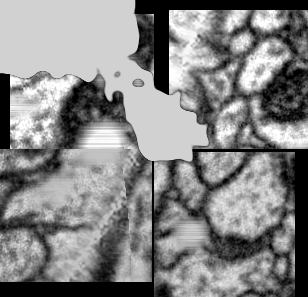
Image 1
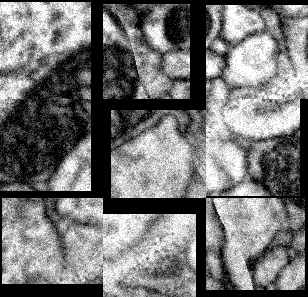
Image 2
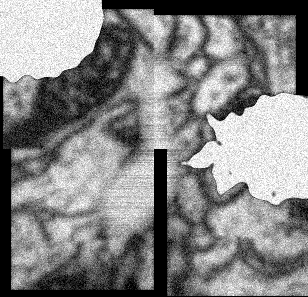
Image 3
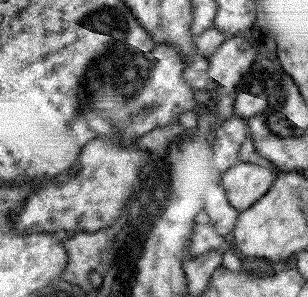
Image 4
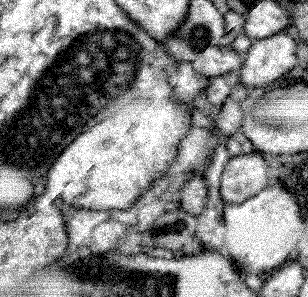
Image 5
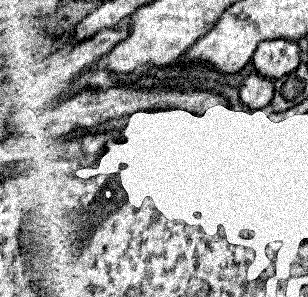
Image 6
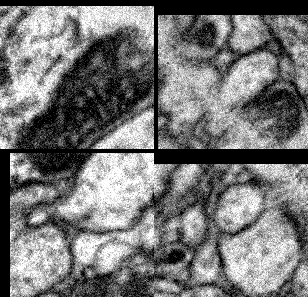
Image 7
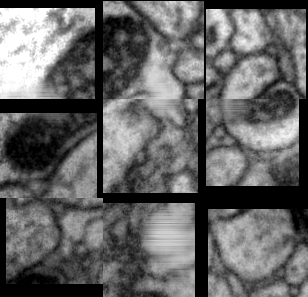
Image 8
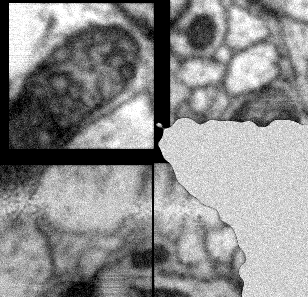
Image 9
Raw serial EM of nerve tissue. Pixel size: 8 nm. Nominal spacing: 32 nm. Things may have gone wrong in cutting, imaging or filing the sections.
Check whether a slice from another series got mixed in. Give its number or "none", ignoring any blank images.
6

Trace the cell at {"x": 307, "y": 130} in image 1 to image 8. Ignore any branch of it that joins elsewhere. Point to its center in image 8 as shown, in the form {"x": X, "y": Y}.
{"x": 280, "y": 133}

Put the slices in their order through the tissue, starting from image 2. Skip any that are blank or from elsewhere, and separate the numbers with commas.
2, 9, 5, 7, 8, 3, 1, 4

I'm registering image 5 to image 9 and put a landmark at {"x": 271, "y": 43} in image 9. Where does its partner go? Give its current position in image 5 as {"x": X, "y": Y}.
{"x": 291, "y": 32}

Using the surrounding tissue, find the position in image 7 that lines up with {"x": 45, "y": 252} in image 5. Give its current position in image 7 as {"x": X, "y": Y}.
{"x": 51, "y": 273}

